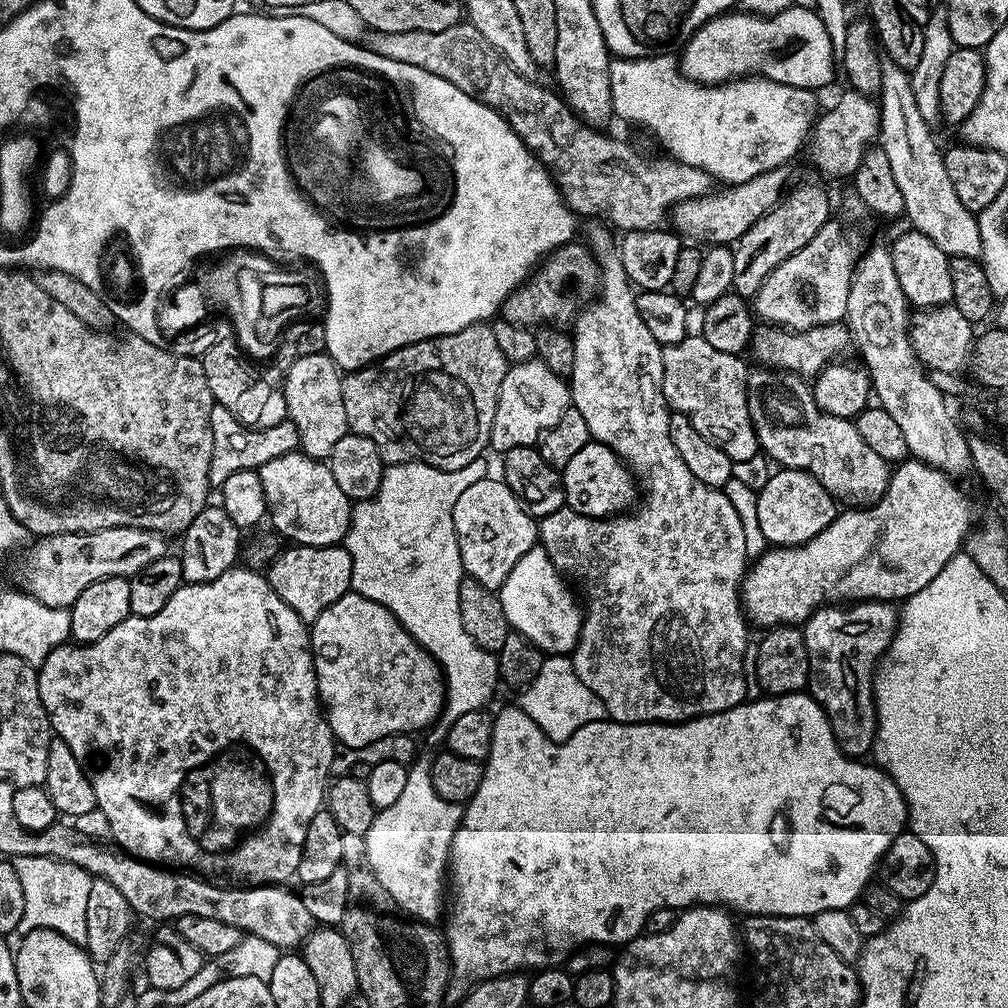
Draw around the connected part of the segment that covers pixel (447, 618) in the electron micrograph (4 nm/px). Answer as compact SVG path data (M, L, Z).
M419 460L387 465L375 494L353 507L352 521L348 523L348 532L342 541L342 547L350 554L352 563L351 591L376 600L387 608L404 631L438 665L444 685L442 716L448 722L462 718L462 714L467 712L481 711L485 707L483 704L491 698L496 684L498 685L497 657L486 649L479 648L471 640L463 630L462 620L459 618L459 588L465 571L458 554L452 511L462 490L482 479L481 466L481 461L475 460L462 470L447 472L429 464L421 464Z

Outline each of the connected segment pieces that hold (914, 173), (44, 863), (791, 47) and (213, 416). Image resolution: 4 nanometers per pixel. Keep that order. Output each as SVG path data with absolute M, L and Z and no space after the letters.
M888 62L884 65L878 103L878 144L886 150L886 158L890 162L894 179L898 182L898 190L902 190L904 216L912 223L909 225L915 231L926 234L926 238L930 238L930 242L934 242L934 246L938 246L938 250L942 250L950 258L961 256L970 260L977 259L982 250L977 213L962 206L962 198L958 198L954 185L950 182L950 174L946 174L944 152L932 137L933 125L922 118L918 102L914 102L912 77L897 64Z
M17 856L14 863L22 882L22 894L26 897L27 923L32 928L52 928L68 940L83 942L86 938L86 898L93 877L78 866L45 856Z
M793 6L773 16L729 10L704 23L683 45L681 52L684 53L678 56L678 67L687 80L695 80L697 84L727 84L729 80L757 76L795 88L821 90L835 78L836 70L838 74L838 53L832 49L830 34L826 34L820 15L810 8Z
M213 403L210 410L210 426L212 427L212 457L208 482L212 486L224 484L226 478L230 478L230 474L259 470L263 464L270 462L270 458L282 458L282 454L290 454L300 447L298 430L289 419L269 428L246 428L232 417L230 410Z

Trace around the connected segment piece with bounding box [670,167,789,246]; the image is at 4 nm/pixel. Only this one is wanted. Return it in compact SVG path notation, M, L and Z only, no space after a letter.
M772 167L746 182L723 187L722 192L716 190L707 196L699 196L677 204L670 212L670 224L671 220L673 224L671 227L685 241L696 246L735 245L736 241L742 238L742 234L746 234L746 230L750 230L750 226L754 226L754 222L758 222L758 218L762 218L767 212L774 210L774 206L780 203L789 187L788 171L787 167Z

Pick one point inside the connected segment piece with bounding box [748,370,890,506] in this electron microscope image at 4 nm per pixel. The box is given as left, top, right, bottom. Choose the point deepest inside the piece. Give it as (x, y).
(790, 428)

